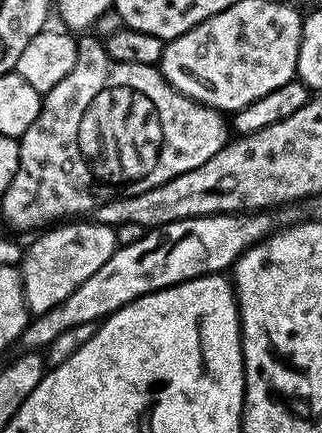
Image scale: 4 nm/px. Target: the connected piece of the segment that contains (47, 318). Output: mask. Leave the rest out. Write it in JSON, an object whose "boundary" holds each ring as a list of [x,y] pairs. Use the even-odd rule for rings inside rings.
{"boundary":[[[286,205],[276,214],[268,210],[204,215],[171,221],[162,227],[150,227],[139,241],[118,247],[111,261],[107,261],[103,269],[91,273],[91,277],[87,277],[87,281],[83,281],[83,285],[67,297],[67,301],[59,301],[59,305],[55,305],[55,309],[47,309],[47,313],[33,315],[21,334],[20,346],[25,346],[22,348],[29,353],[40,352],[47,349],[59,333],[75,329],[75,325],[104,321],[131,301],[153,291],[162,291],[204,275],[228,272],[243,252],[274,234],[278,224],[289,225],[300,220],[301,209],[297,205]],[[273,215],[277,215],[278,223]]]}

